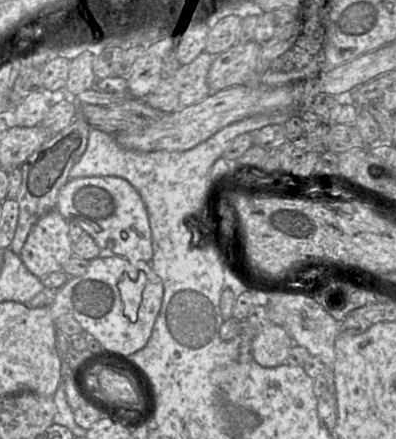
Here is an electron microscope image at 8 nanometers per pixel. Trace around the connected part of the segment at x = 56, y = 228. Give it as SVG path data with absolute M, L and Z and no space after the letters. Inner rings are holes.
M56 209L44 215L30 231L18 256L38 278L63 271L74 256L69 221Z

